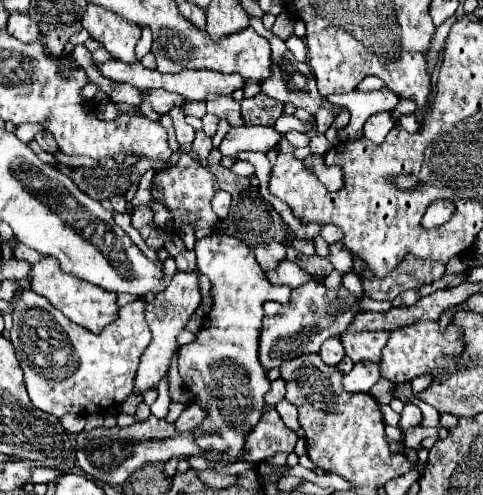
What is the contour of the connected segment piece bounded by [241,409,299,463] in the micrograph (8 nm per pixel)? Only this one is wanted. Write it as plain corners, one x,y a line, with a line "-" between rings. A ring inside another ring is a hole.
275,409
263,413
261,421
247,433
245,457
241,461
259,463
277,453
293,453
297,443
297,433
291,431

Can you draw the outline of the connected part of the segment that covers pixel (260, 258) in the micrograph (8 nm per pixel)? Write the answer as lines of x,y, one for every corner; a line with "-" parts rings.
269,241
261,247
257,247
255,257
263,271
273,271
273,269
277,269
277,263
281,263
285,259
285,245
281,241

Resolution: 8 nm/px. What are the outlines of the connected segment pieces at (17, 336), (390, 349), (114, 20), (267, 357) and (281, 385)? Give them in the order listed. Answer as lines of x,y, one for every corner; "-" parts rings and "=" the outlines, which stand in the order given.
23,291
13,309
11,343
25,373
31,403
55,417
63,417
65,413
91,415
123,403
133,391
139,357
151,341
143,311
143,299
129,303
119,309
113,325
95,335
69,321
45,297
=
421,321
417,325
391,331
391,337
383,347
381,375
393,383
407,383
425,371
431,371
433,375
439,375
443,371
453,371
455,369
453,357
459,355
461,351
463,345
459,329
449,325
447,331
441,331
437,321
=
93,3
87,5
83,13
83,27
89,31
91,39
99,41
115,59
123,63
137,63
135,45
141,37
141,27
127,23
115,13
101,9
=
309,281
291,293
291,301
285,305
285,313
277,313
271,317
263,317
261,337
259,337
259,361
265,371
273,367
281,367
285,361
297,359
305,353
319,353
321,343
327,337
341,335
349,321
359,313
359,299
351,295
345,287
331,293
323,283
=
277,379
271,383
269,393
265,395
265,403
267,403
267,407
275,407
283,397
285,397
285,381

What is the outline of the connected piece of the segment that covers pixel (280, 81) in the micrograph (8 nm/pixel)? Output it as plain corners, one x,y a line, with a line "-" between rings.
251,17
251,23
249,23
249,25
251,25
259,35
263,35
263,37
271,43
271,53
273,53
273,73
271,73
269,79
263,79
263,81
261,81
261,89
263,89
263,93
265,93
267,97
277,99
277,101
281,101
281,103
293,103
297,109
307,111
311,117
315,117
319,109
329,109
329,111
339,109
337,105
329,103
329,101
319,93
311,67
309,67
307,63
295,61
295,57
289,53
289,49
287,49
287,45
285,45
285,41
281,41
281,39
275,37
269,29
265,29
263,23
261,23
261,19

